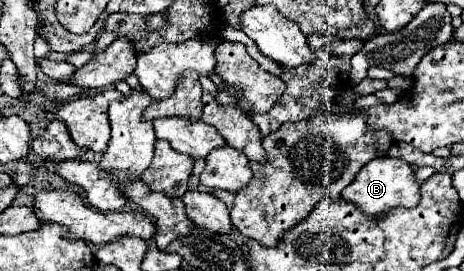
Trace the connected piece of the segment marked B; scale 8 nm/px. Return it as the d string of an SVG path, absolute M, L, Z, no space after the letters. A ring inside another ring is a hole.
M379 157L369 161L355 177L355 181L343 189L341 197L353 205L357 205L357 209L361 209L361 213L365 213L367 217L373 219L381 219L387 211L395 209L395 207L415 207L421 199L419 195L419 181L415 177L415 171L409 163L401 161L401 159L391 159L391 157Z

